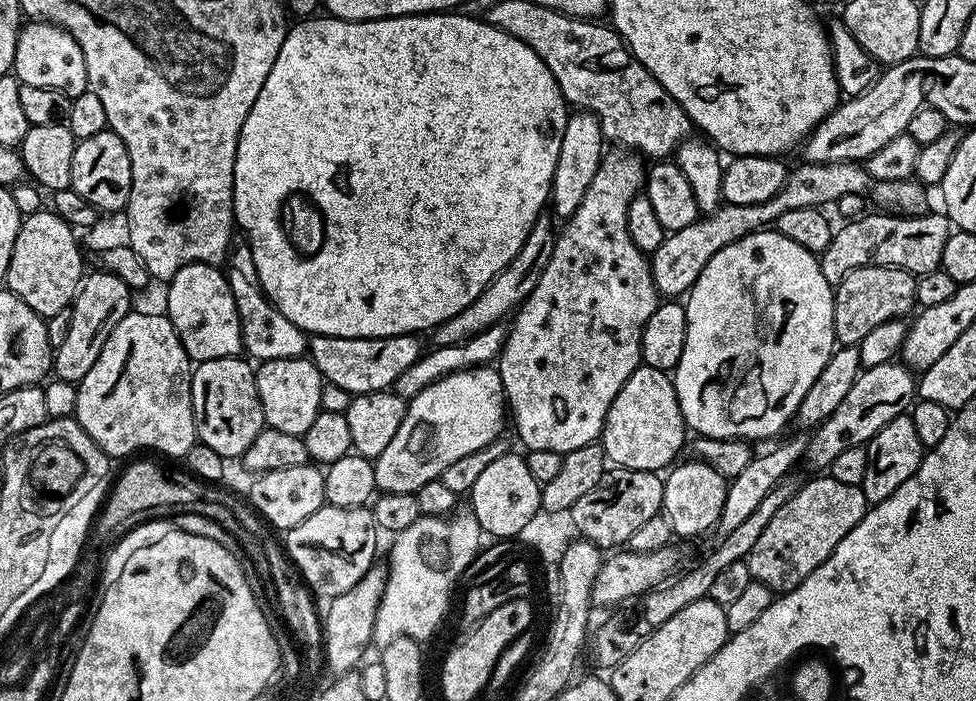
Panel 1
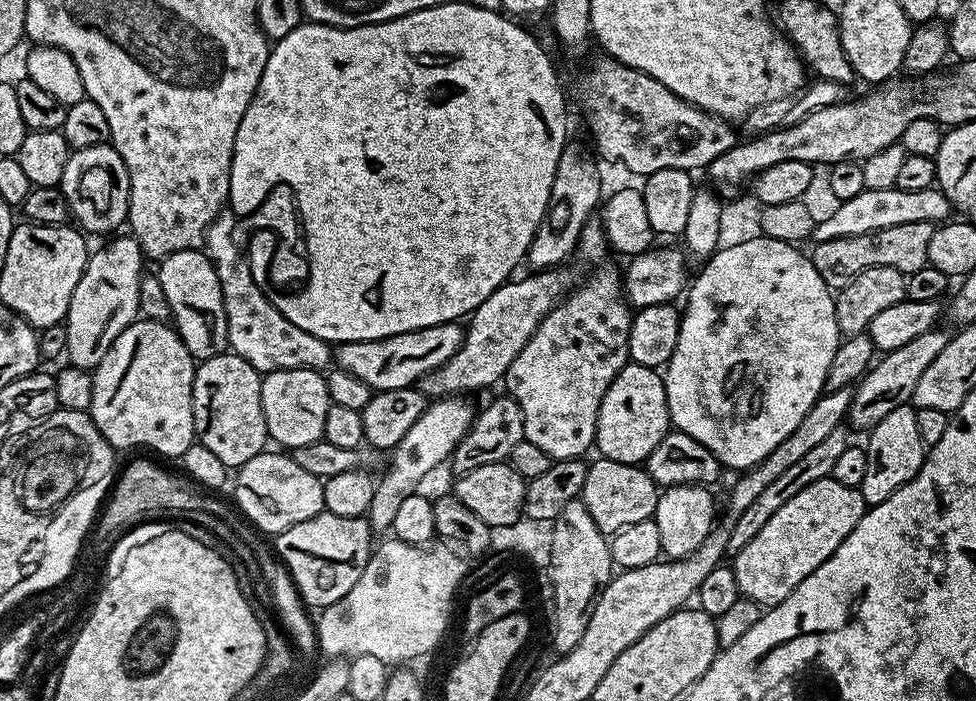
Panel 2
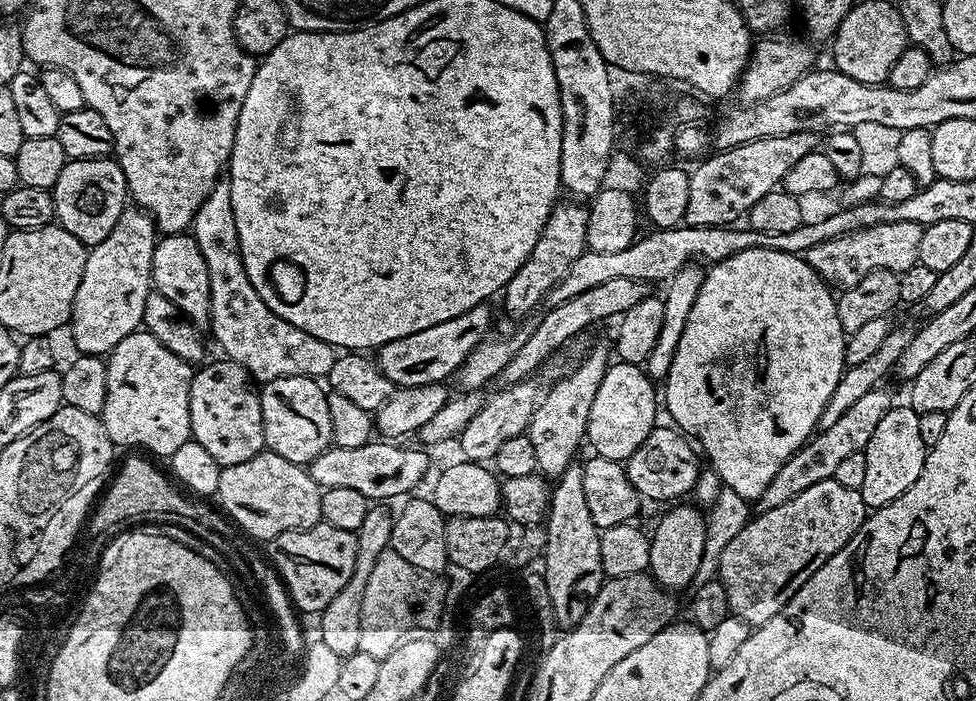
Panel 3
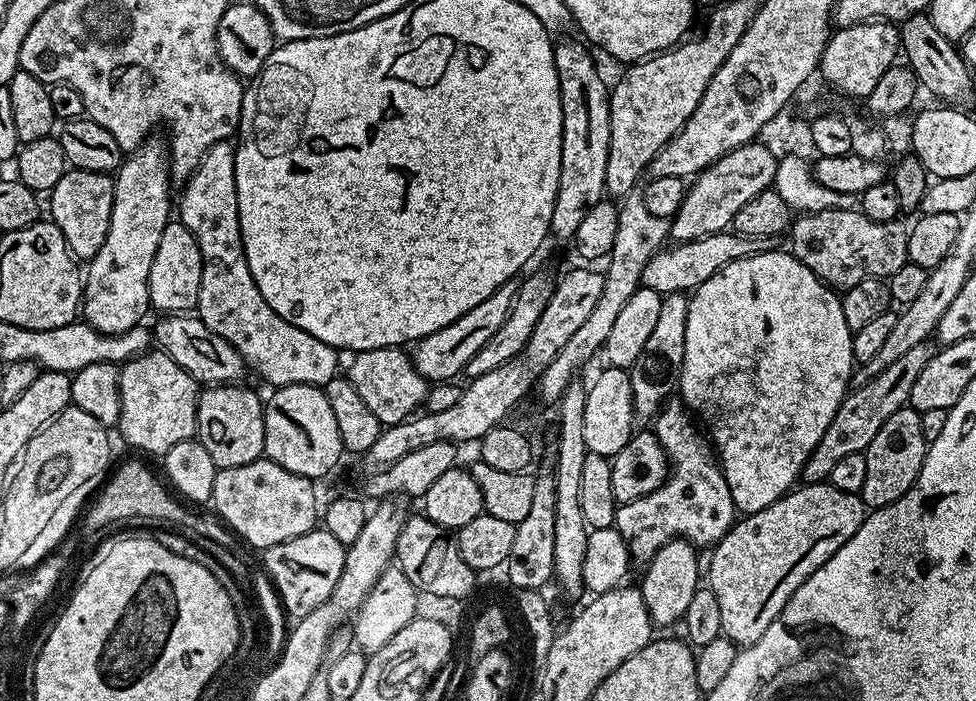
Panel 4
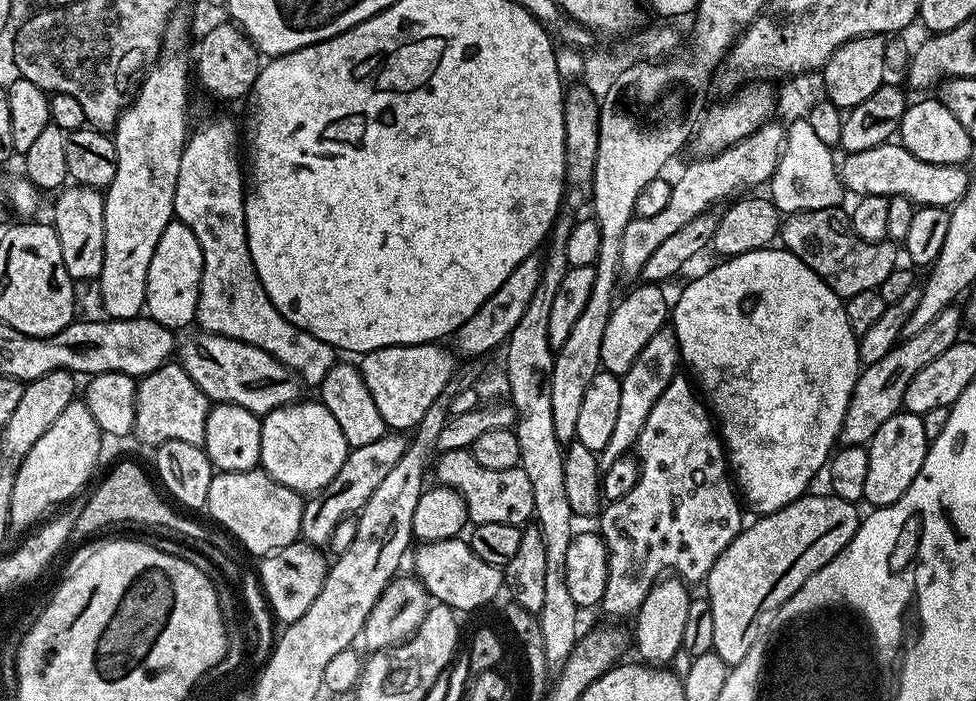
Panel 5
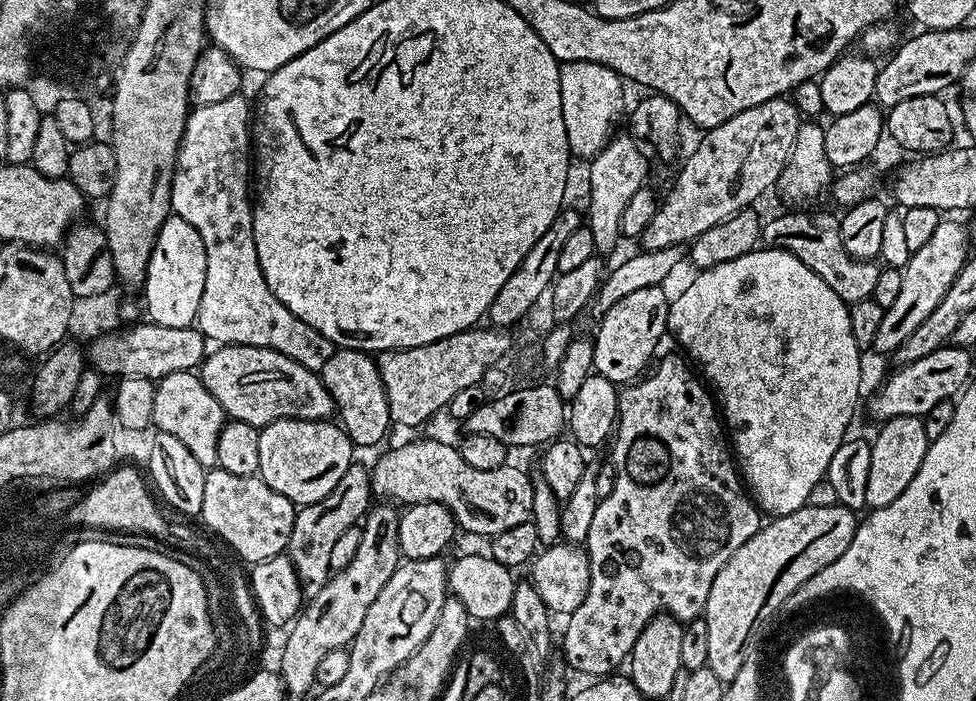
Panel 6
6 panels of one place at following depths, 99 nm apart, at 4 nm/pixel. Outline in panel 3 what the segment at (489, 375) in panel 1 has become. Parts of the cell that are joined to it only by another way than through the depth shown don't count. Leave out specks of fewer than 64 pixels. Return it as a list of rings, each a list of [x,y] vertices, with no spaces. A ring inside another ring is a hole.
[[[369,507],[366,518],[362,521],[359,532],[356,533],[356,561],[354,562],[354,573],[346,586],[331,599],[324,611],[319,615],[320,632],[319,639],[328,645],[334,653],[341,658],[359,651],[361,634],[362,599],[365,597],[366,584],[370,582],[370,574],[374,570],[374,562],[378,562],[381,554],[389,551],[392,542],[393,513],[387,512],[387,507]]]

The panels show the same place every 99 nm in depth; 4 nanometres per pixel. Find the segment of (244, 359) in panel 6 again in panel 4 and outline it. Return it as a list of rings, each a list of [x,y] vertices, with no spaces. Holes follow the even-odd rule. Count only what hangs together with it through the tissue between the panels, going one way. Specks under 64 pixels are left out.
[[[164,314],[154,327],[154,344],[159,351],[165,352],[171,360],[178,362],[186,374],[204,386],[235,384],[243,381],[246,365],[244,359],[226,342],[211,332],[196,314]]]

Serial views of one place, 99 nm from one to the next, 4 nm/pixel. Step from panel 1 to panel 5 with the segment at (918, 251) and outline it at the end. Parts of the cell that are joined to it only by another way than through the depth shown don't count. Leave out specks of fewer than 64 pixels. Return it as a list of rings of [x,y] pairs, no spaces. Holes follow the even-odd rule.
[[[839,207],[805,212],[787,213],[780,221],[779,243],[818,274],[836,291],[836,295],[847,298],[862,294],[862,290],[879,289],[882,282],[896,267],[895,243],[888,240],[866,242],[850,230],[849,221]]]

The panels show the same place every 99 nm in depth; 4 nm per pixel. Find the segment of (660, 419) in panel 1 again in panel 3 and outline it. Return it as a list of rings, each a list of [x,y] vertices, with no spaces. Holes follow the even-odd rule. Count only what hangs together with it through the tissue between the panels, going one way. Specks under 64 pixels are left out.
[[[609,363],[602,386],[598,386],[598,394],[594,394],[594,406],[590,406],[586,440],[589,445],[592,443],[591,451],[608,460],[627,462],[630,454],[646,442],[646,434],[657,427],[656,404],[658,408],[657,385],[641,365]]]

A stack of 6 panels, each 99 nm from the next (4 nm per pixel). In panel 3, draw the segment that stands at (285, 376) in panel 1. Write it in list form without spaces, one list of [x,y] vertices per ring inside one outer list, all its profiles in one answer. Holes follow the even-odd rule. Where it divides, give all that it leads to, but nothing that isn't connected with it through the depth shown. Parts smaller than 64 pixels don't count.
[[[287,376],[267,381],[259,389],[260,405],[262,406],[262,422],[264,423],[264,442],[267,451],[286,458],[286,462],[294,462],[301,466],[311,464],[318,454],[332,444],[332,431],[330,430],[330,406],[328,405],[328,392],[322,387],[320,380],[312,380],[308,376]]]

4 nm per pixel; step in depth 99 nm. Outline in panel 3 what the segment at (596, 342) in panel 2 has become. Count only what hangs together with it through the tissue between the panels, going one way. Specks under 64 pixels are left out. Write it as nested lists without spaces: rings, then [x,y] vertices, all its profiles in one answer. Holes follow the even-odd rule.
[[[596,348],[577,368],[575,365],[540,397],[526,434],[530,442],[534,442],[534,454],[538,457],[536,466],[541,476],[558,478],[574,463],[576,447],[586,440],[594,394],[598,394],[598,386],[602,386],[609,363],[610,357],[602,349]]]

